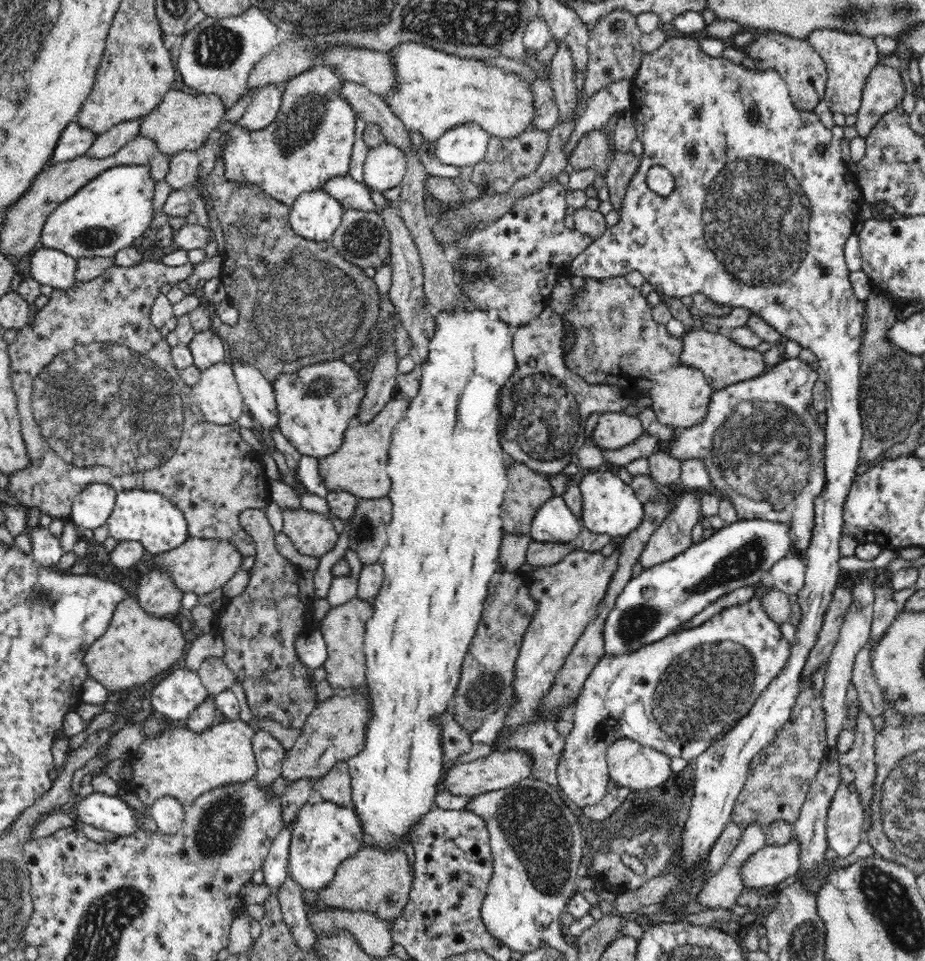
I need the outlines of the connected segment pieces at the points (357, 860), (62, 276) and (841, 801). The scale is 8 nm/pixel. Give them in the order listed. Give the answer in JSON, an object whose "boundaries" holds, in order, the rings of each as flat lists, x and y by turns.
{"boundaries":[[[366,844,354,856,339,866,334,880,317,893,317,902,331,908,367,910,382,920,396,920,404,910,413,883,413,867,406,853,398,846,383,850,379,846]],[[40,248,29,260,31,276,41,285,68,290,74,280,76,259,48,248]],[[844,783,838,787,827,814,826,840,837,856,850,856,864,832,865,806,857,786]]]}

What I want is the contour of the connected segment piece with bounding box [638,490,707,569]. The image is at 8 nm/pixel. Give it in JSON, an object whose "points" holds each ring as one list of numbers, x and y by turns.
{"points":[[687,490,684,498,674,504,671,514,647,540,638,558,643,569,670,560,692,546,692,529,701,518,698,509,705,493]]}

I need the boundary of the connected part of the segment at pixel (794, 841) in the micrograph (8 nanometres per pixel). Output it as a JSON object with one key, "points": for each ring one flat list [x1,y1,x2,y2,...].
{"points":[[795,836,782,846,763,846,742,865,741,877,746,888,772,886,798,873,800,853,801,844]]}

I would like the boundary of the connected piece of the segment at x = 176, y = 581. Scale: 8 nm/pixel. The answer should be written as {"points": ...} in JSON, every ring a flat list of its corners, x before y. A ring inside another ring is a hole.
{"points":[[189,537,180,546,156,555,146,562,149,570,156,569,168,573,175,588,183,592,183,595,194,593,199,597,222,589,240,568,242,557,236,551,236,547,228,541]]}

